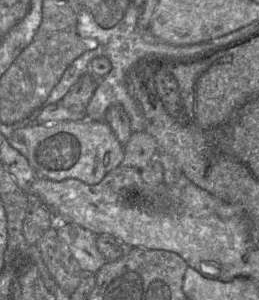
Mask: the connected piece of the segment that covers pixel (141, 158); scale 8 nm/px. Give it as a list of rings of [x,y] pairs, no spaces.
[[[145,130],[131,132],[125,145],[122,165],[142,170],[152,159],[158,158],[158,145],[155,138]]]

